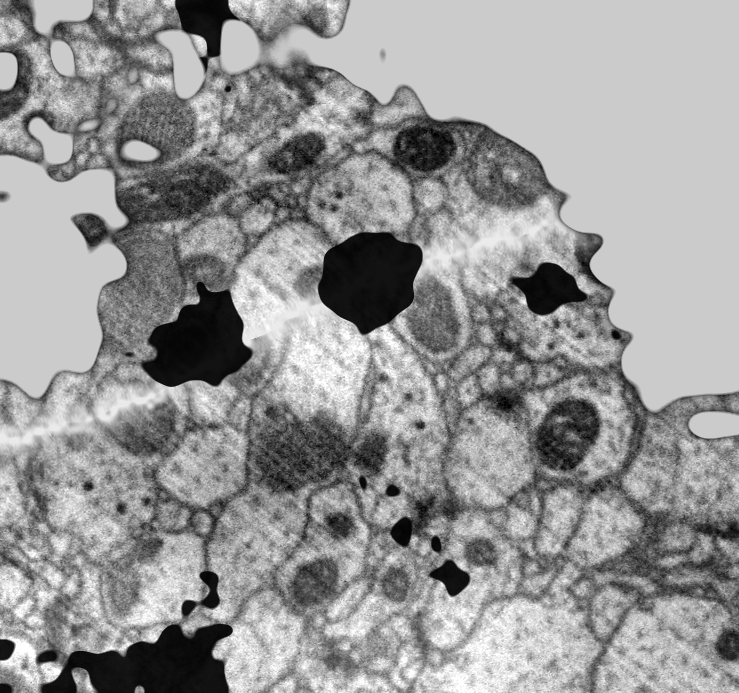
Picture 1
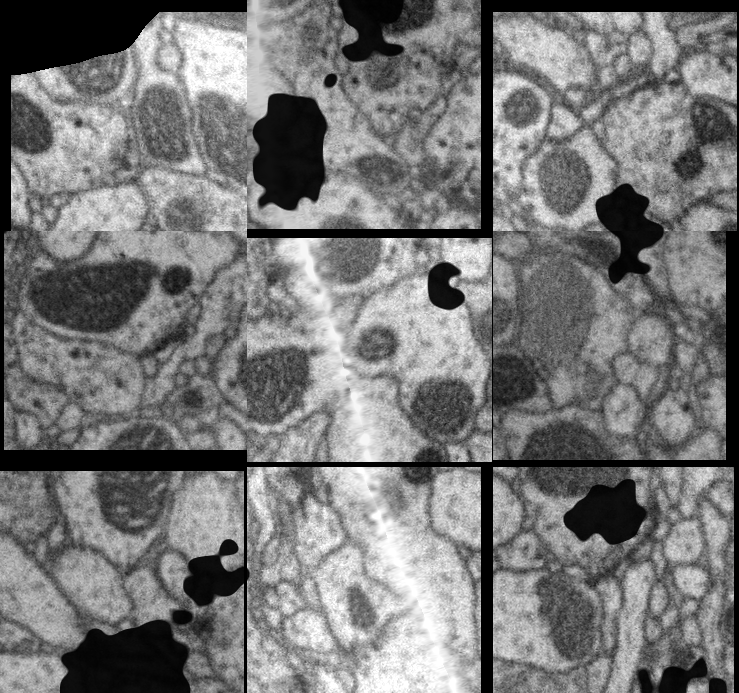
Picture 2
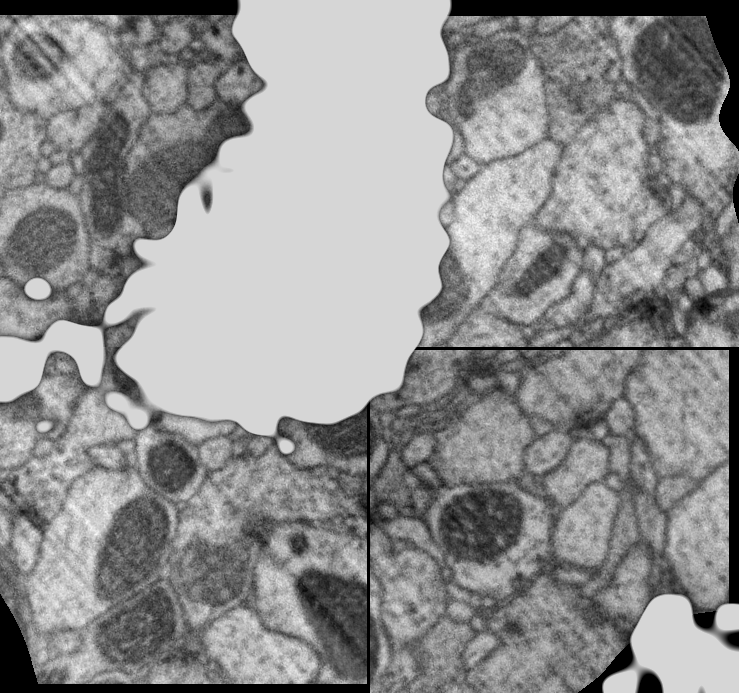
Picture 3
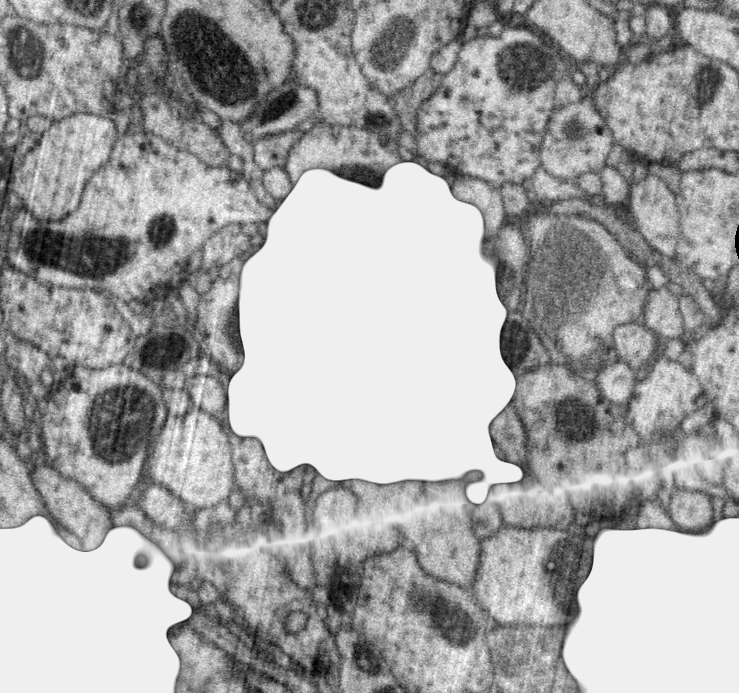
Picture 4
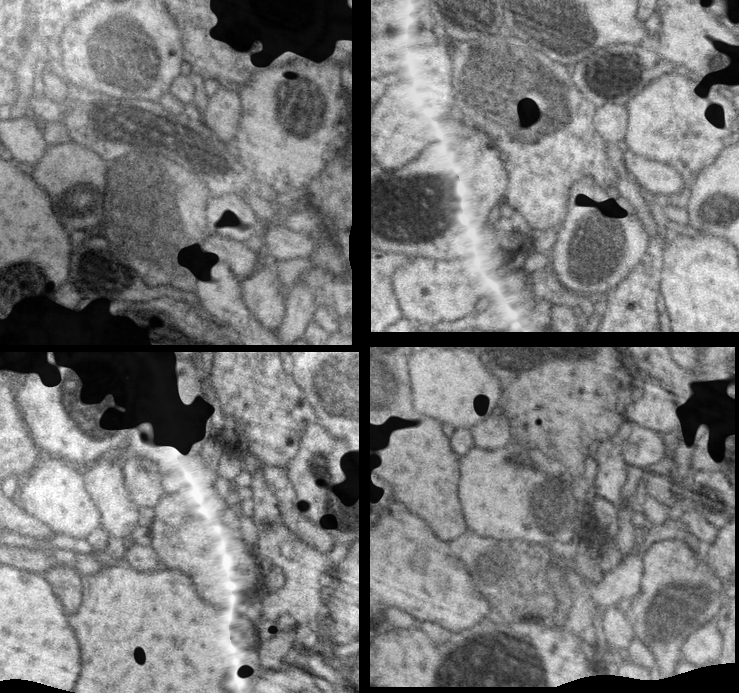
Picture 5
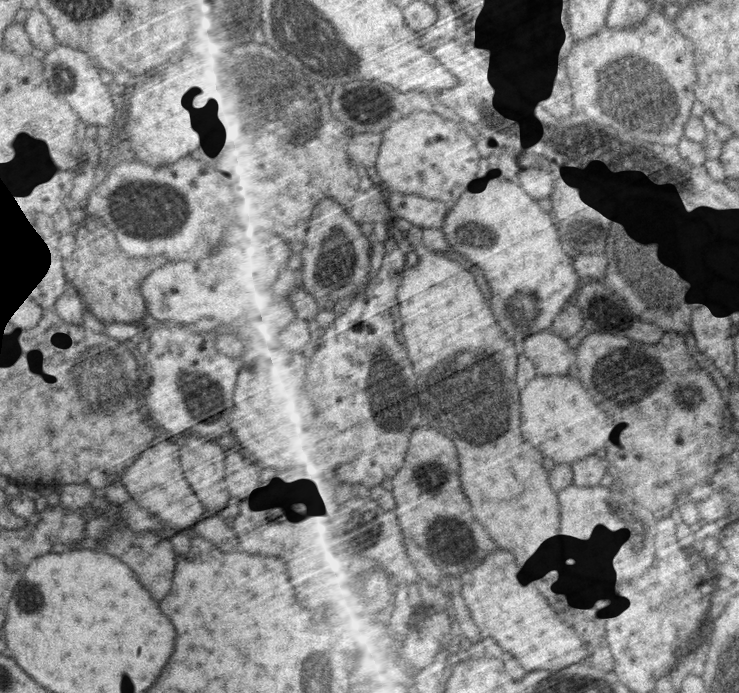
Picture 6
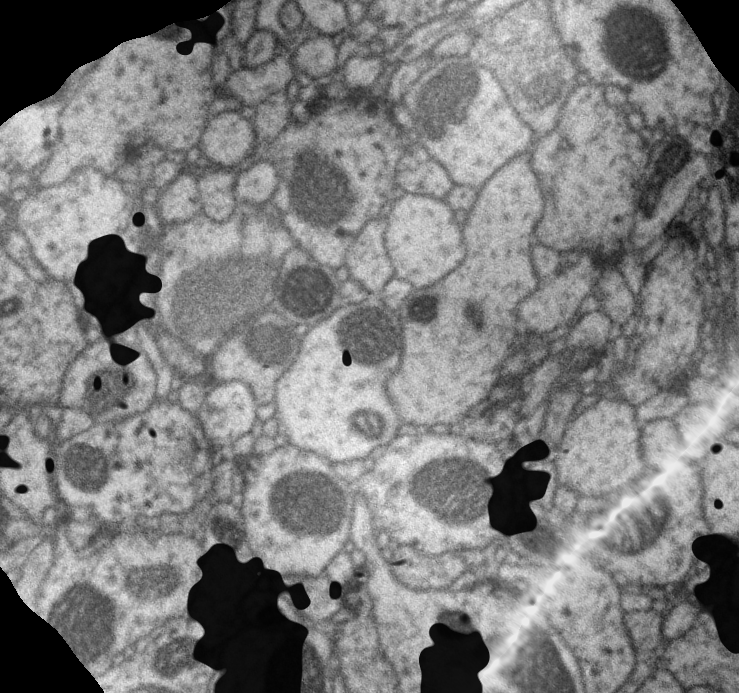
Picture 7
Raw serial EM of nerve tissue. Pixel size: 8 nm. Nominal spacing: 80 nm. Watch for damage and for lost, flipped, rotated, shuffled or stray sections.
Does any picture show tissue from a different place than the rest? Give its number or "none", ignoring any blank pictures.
none

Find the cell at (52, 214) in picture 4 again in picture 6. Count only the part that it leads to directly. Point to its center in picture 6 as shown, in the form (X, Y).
(171, 112)

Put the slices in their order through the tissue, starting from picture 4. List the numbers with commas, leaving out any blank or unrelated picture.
4, 7, 2, 3, 5, 1, 6

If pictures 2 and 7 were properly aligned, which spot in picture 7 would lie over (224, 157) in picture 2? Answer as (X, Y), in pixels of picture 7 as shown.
(310, 682)

